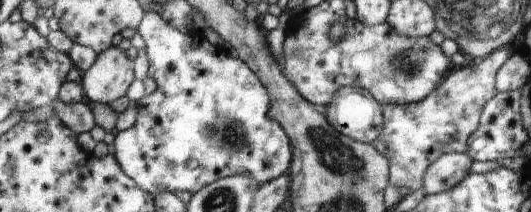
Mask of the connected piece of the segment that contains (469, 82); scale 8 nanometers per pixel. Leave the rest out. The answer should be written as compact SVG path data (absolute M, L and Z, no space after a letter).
M503 46L484 59L456 66L448 78L420 102L381 105L384 128L373 145L390 160L391 182L395 188L409 188L415 192L423 186L428 168L441 155L466 152L467 140L477 130L482 108L499 92L496 75L512 54L509 46Z

